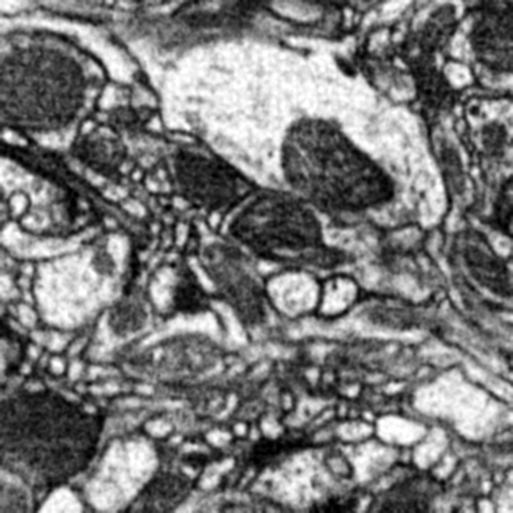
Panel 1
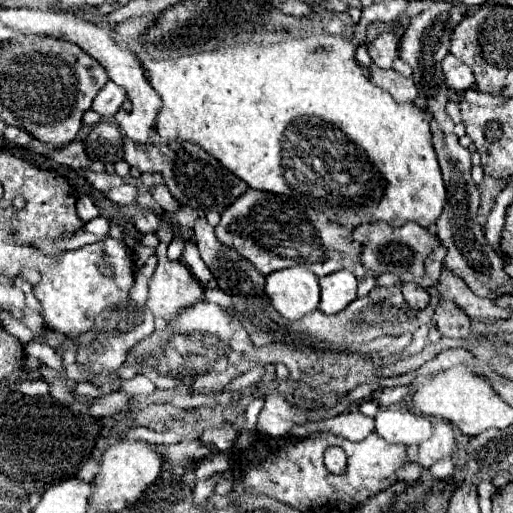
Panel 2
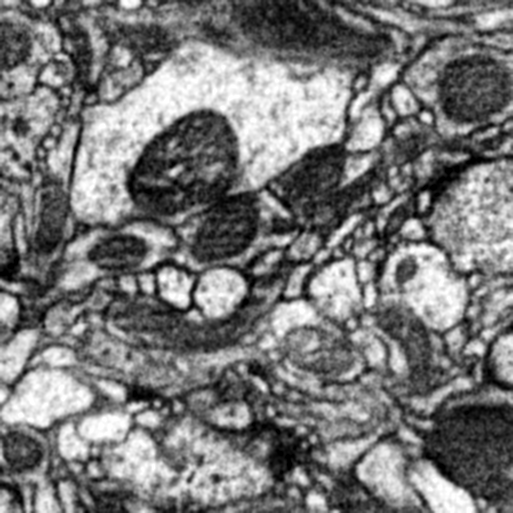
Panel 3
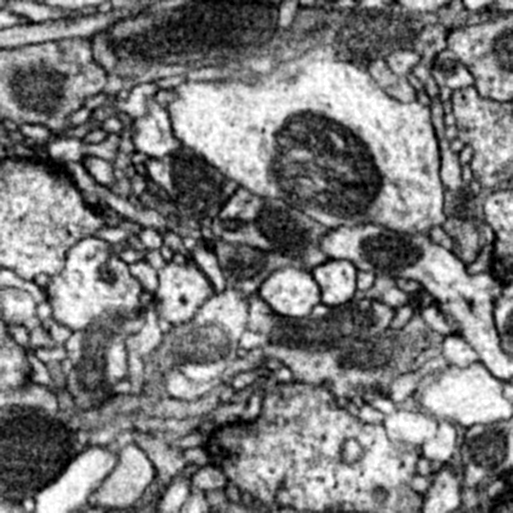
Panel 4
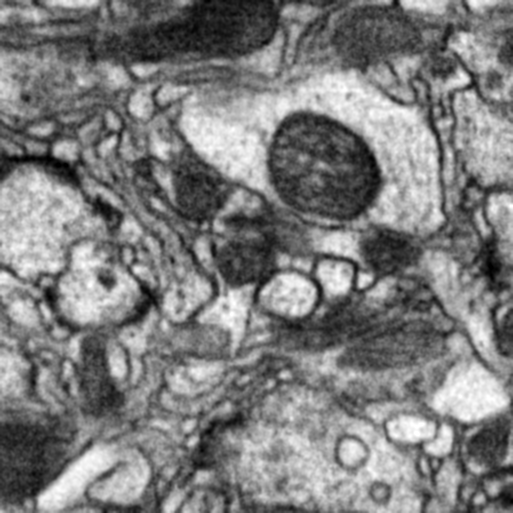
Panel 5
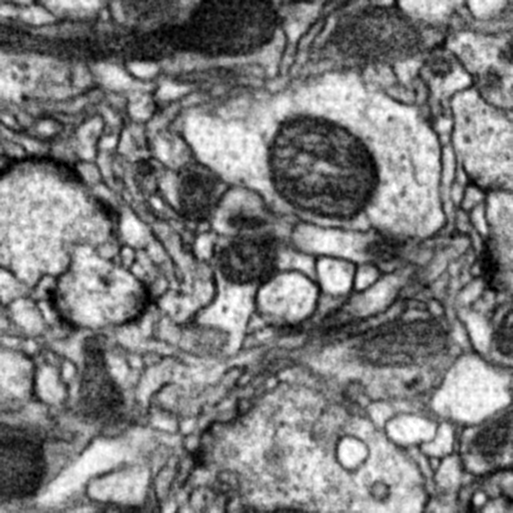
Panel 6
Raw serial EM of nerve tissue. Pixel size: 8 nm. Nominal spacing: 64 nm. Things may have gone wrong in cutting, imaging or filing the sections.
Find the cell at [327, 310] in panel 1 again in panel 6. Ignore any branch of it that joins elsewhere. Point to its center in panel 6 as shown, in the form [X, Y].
[336, 277]

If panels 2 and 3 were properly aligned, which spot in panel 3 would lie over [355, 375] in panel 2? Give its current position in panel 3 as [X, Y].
[157, 375]

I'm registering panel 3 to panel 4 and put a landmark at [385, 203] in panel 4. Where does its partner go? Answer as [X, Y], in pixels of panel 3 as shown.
[127, 203]

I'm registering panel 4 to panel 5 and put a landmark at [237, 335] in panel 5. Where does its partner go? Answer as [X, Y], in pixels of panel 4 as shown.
[237, 335]

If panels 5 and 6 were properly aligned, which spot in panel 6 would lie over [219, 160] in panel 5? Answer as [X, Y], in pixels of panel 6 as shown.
[219, 160]

